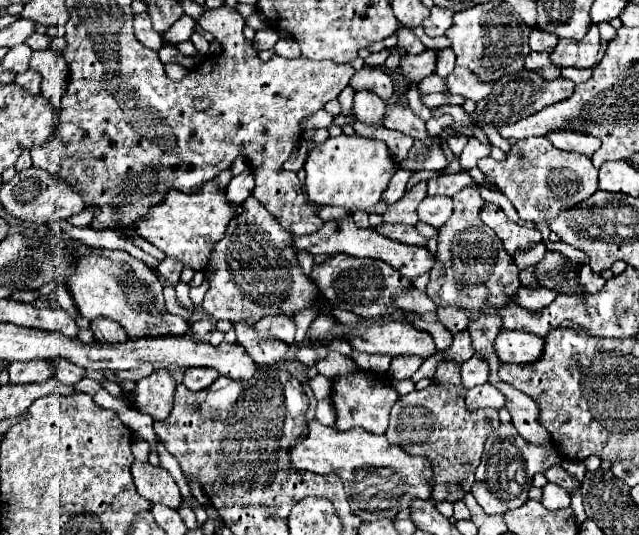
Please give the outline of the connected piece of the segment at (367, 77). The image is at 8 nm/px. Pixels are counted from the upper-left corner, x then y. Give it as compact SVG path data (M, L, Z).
M378 69L356 71L356 75L350 81L350 87L354 87L356 91L368 89L368 91L376 93L378 97L382 97L384 101L388 101L394 95L394 83L392 83L390 75L384 71L378 71Z

